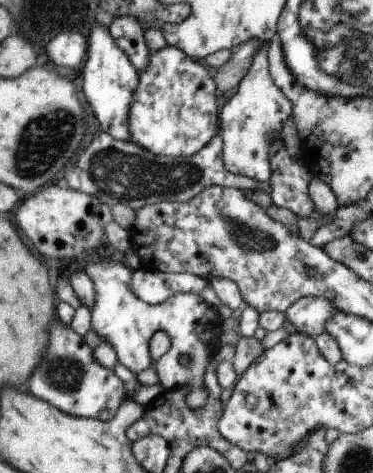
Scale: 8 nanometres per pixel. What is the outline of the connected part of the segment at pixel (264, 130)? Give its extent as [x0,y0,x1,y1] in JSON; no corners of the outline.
[218,42,291,182]

